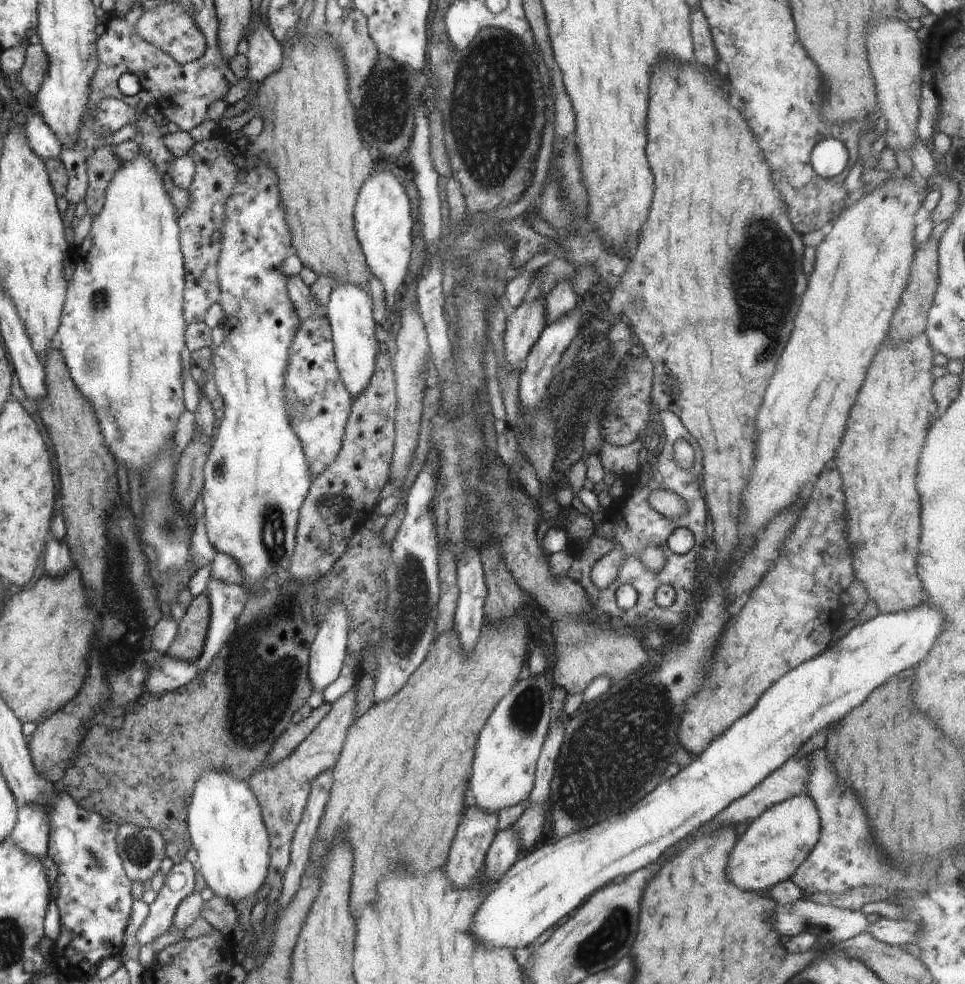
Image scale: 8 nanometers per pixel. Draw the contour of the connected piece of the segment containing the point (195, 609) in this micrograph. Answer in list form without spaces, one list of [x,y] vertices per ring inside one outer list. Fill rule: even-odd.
[[[202,593],[193,598],[186,613],[179,620],[176,636],[165,655],[194,664],[204,648],[208,626],[210,626],[210,600],[208,595]]]

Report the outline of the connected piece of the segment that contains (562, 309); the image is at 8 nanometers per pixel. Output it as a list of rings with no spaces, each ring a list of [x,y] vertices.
[[[572,280],[558,282],[544,298],[544,310],[546,310],[546,324],[558,322],[562,316],[568,316],[576,307],[580,297],[572,288]]]

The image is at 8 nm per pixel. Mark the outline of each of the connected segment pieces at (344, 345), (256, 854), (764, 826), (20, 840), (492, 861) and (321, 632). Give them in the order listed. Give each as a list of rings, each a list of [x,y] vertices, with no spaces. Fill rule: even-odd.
[[[340,284],[331,290],[328,302],[324,306],[324,316],[329,320],[334,358],[342,384],[353,399],[366,390],[376,368],[376,356],[379,353],[379,341],[376,339],[376,322],[372,317],[372,297],[370,292],[362,290],[356,284]]]
[[[206,770],[192,793],[187,812],[187,826],[190,840],[198,855],[196,870],[200,871],[207,886],[216,896],[230,900],[234,906],[252,898],[267,880],[269,868],[269,840],[256,795],[244,780],[234,778],[228,772]]]
[[[808,794],[794,796],[768,808],[737,838],[728,856],[726,878],[740,890],[770,891],[778,882],[791,879],[796,874],[798,866],[808,858],[813,846],[818,842],[820,830],[818,809]]]
[[[26,804],[18,808],[18,822],[9,839],[26,854],[48,859],[48,838],[50,838],[50,823],[46,816],[44,804]],[[42,808],[42,810],[40,810]]]
[[[514,828],[497,832],[485,856],[486,882],[497,883],[521,855],[520,838]]]
[[[334,600],[326,610],[310,646],[309,677],[312,688],[324,691],[340,676],[347,656],[348,618],[344,604]]]

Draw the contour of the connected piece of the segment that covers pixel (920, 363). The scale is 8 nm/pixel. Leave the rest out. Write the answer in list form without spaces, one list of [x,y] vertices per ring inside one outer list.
[[[927,239],[920,244],[920,248],[914,254],[914,260],[912,260],[910,278],[908,278],[908,284],[900,296],[900,304],[896,306],[894,314],[892,314],[892,320],[890,320],[890,326],[888,326],[888,336],[885,337],[884,343],[878,349],[878,352],[873,356],[871,363],[869,364],[866,378],[862,382],[862,386],[858,391],[856,404],[854,408],[850,410],[850,418],[848,418],[848,426],[846,426],[846,434],[842,436],[842,442],[836,450],[836,456],[834,458],[834,464],[838,464],[838,472],[842,476],[842,492],[844,492],[844,498],[846,498],[846,514],[848,514],[848,520],[846,520],[846,532],[848,532],[848,540],[850,544],[856,548],[854,552],[854,572],[856,572],[856,578],[864,586],[868,594],[868,598],[873,601],[877,607],[879,614],[898,614],[898,612],[904,612],[904,610],[912,610],[912,608],[918,608],[920,604],[924,604],[927,600],[926,591],[920,582],[920,576],[916,572],[916,558],[918,558],[918,542],[920,542],[920,494],[916,490],[916,464],[918,464],[918,458],[920,458],[920,452],[924,446],[926,440],[926,434],[928,434],[928,428],[932,426],[932,420],[936,418],[934,414],[938,412],[938,405],[932,396],[932,386],[934,386],[935,378],[932,375],[932,367],[934,362],[934,352],[930,348],[930,342],[926,338],[925,328],[927,325],[928,312],[933,305],[935,292],[939,284],[939,266],[938,266],[938,246],[939,240]]]

